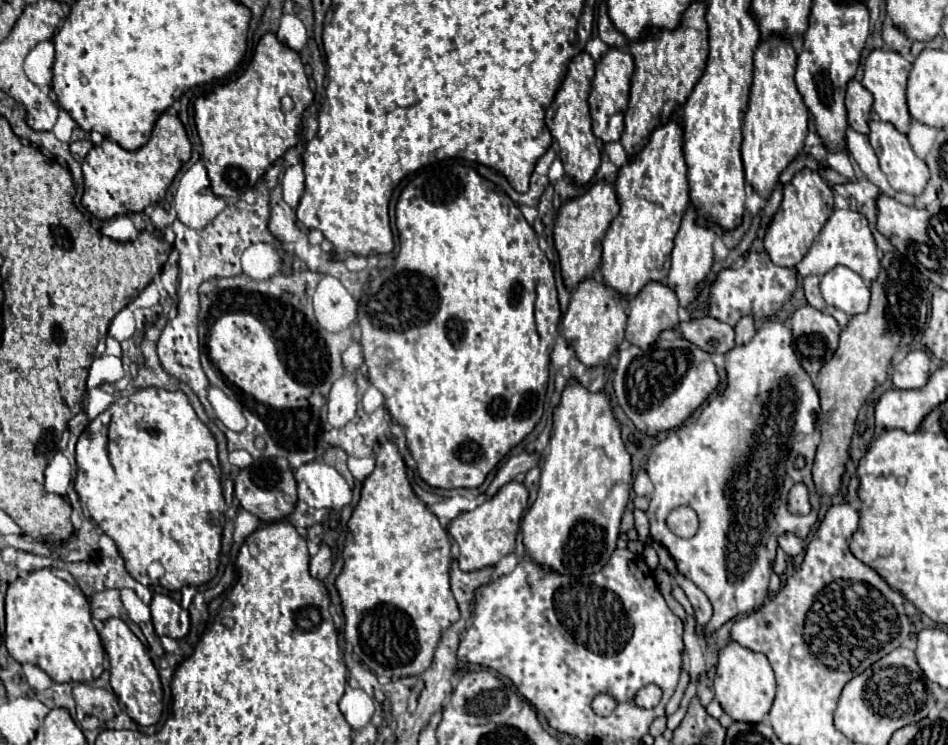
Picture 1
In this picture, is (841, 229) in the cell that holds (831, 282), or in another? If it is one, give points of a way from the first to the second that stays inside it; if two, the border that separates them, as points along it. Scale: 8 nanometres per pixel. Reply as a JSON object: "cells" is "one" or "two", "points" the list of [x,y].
{"cells":"two","points":[[821,278],[834,267],[843,265],[858,273],[870,285]]}

